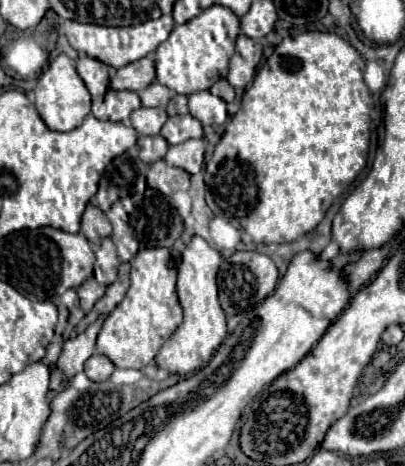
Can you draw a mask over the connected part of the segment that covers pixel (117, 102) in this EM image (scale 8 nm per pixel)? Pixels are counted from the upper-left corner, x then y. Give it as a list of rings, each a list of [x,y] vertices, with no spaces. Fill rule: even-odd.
[[[109,89],[101,101],[93,101],[93,113],[105,113],[103,117],[109,121],[125,121],[131,111],[139,109],[139,95],[133,91],[113,91]]]

